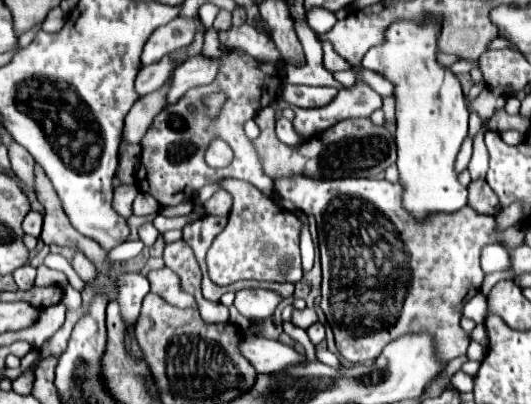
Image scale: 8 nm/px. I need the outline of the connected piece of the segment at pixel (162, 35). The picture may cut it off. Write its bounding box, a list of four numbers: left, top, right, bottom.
[141,17,201,65]

